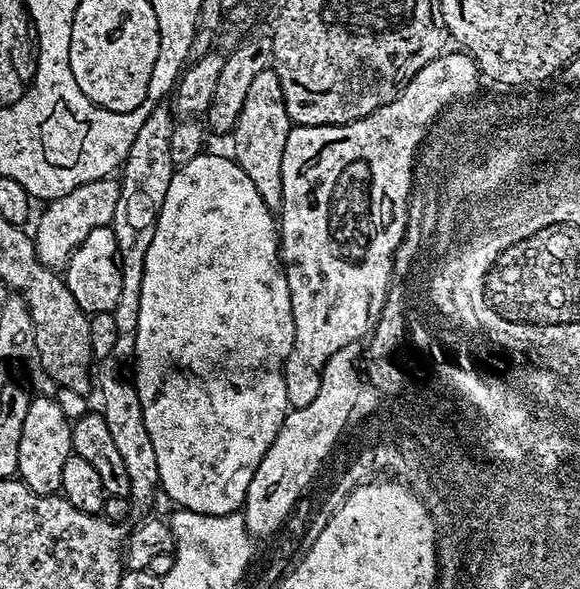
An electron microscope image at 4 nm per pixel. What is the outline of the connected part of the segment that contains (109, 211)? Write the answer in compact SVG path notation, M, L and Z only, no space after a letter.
M108 178L97 182L85 182L85 186L77 186L77 190L69 190L61 198L50 201L47 208L34 221L33 239L37 258L46 268L66 269L71 255L85 242L85 237L93 230L108 227L117 210L119 201L119 180Z

